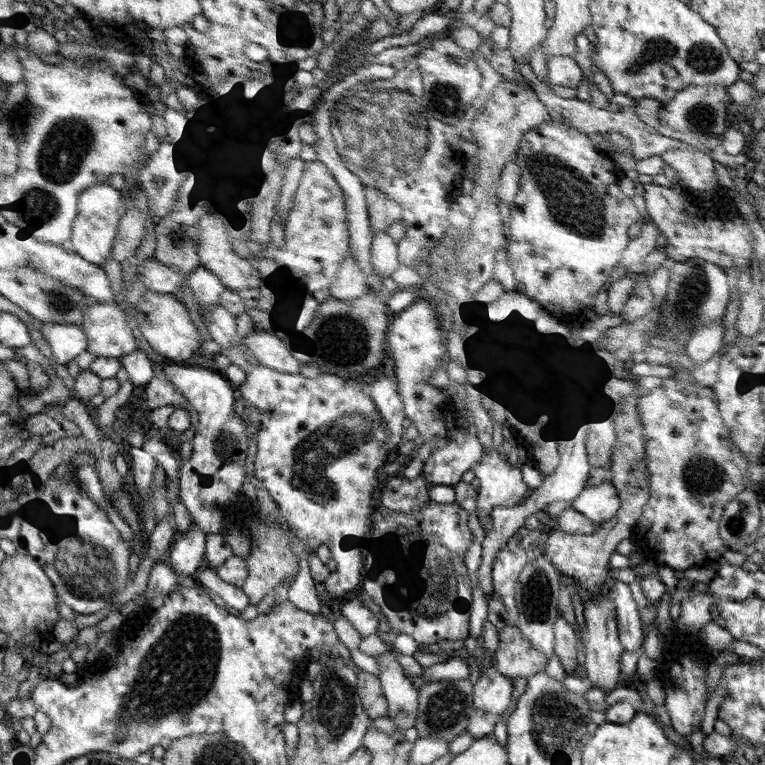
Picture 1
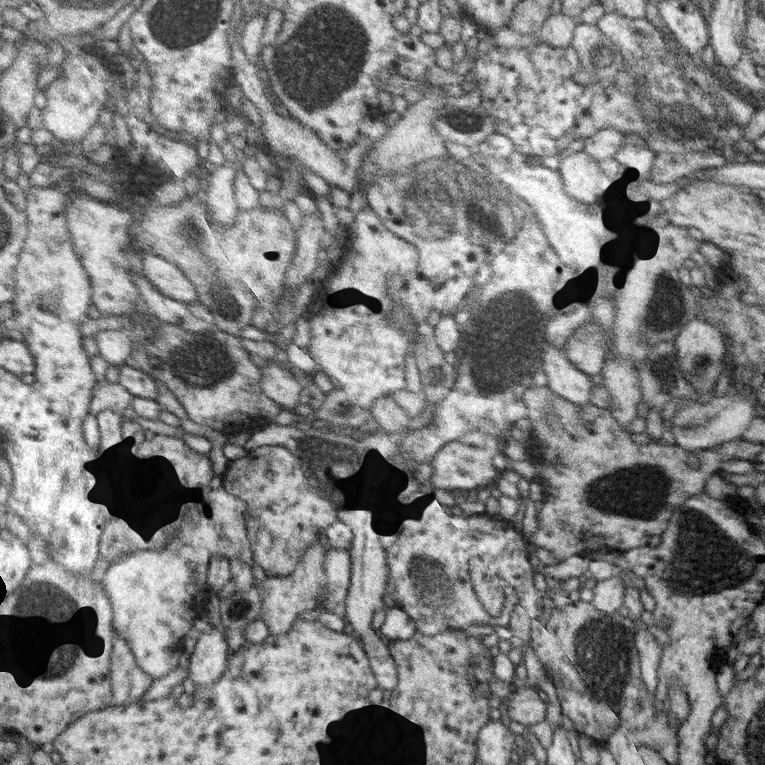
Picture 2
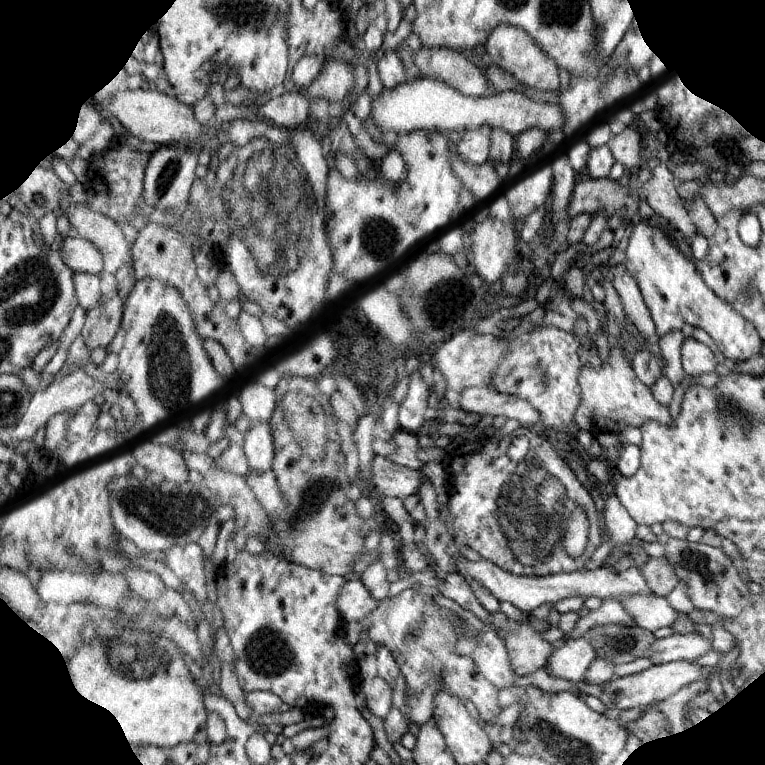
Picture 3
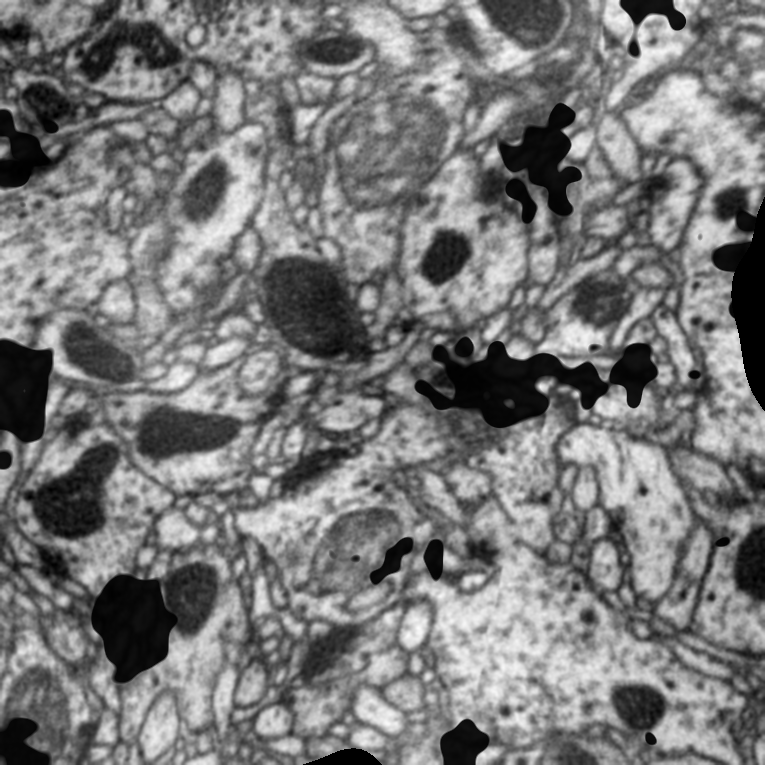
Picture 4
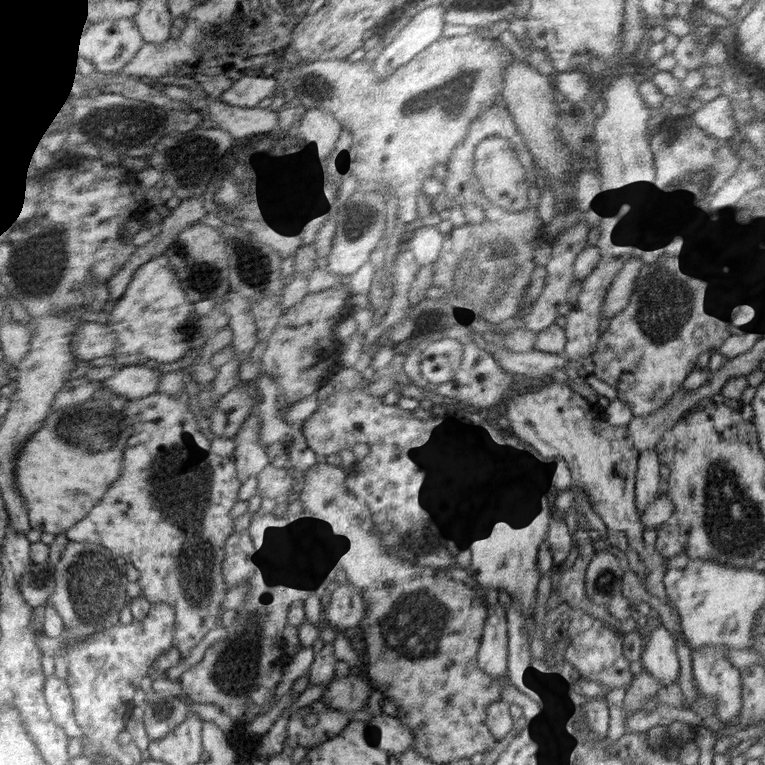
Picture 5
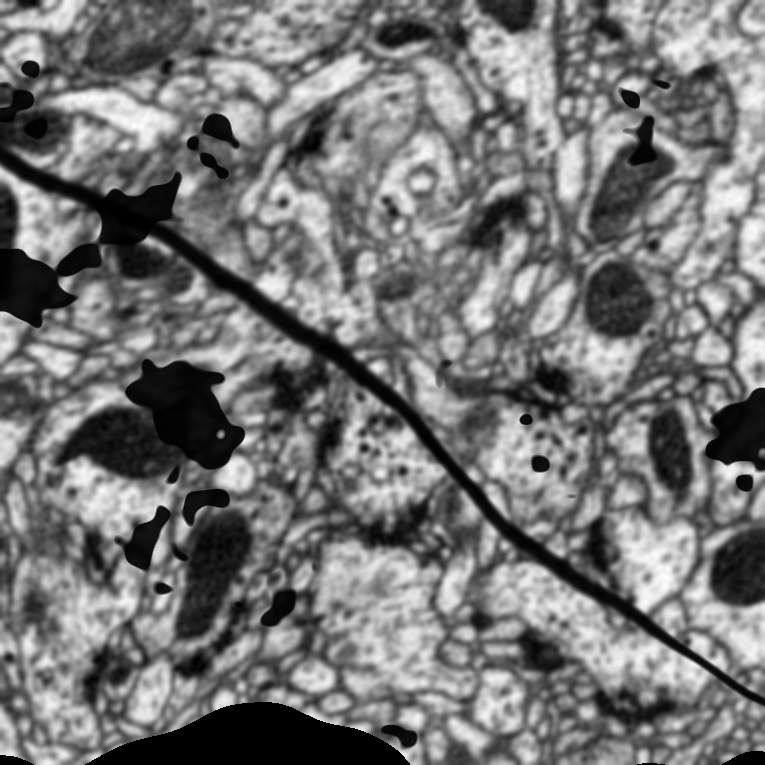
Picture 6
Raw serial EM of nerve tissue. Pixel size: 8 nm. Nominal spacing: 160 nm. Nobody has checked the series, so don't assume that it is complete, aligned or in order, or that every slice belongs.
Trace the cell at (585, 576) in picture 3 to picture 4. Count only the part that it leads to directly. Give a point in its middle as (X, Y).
(368, 705)

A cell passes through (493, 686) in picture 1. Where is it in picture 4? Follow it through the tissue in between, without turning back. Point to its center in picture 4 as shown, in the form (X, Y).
(273, 721)

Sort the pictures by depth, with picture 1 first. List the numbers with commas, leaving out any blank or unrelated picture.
1, 3, 4, 2, 6, 5

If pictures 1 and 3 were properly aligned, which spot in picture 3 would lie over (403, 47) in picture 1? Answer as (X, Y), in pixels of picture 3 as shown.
(187, 153)

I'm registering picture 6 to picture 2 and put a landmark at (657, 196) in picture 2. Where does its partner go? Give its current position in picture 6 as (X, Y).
(157, 122)

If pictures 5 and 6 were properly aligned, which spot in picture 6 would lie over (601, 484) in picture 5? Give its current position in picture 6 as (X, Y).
(546, 491)

